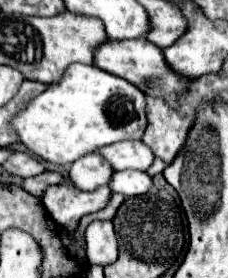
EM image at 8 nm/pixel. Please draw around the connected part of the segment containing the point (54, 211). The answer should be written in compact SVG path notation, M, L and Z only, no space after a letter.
M66 182L66 184L48 186L44 190L42 204L46 206L46 212L50 214L50 218L54 218L54 222L58 222L60 226L72 232L82 216L102 210L110 194L112 192L108 186L100 186L98 190L92 192L82 192Z

